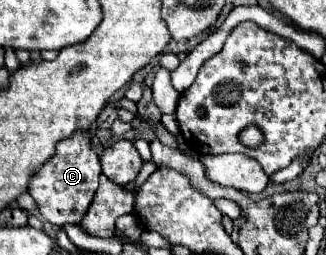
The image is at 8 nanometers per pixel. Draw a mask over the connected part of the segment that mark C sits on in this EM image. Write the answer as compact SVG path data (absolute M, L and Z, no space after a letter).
M79 129L79 133L73 133L71 137L65 137L57 143L55 155L45 165L41 165L41 169L37 169L29 181L27 193L35 199L43 221L49 221L57 227L63 227L67 223L79 225L93 201L99 175L101 165L97 153L91 147L91 131Z

